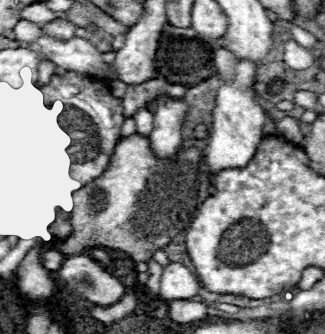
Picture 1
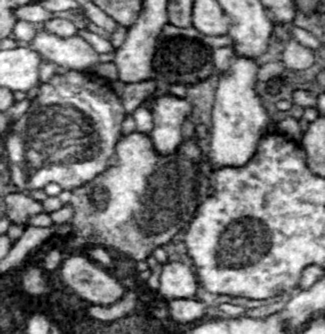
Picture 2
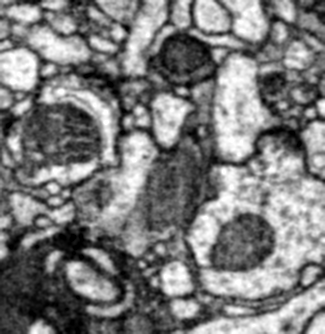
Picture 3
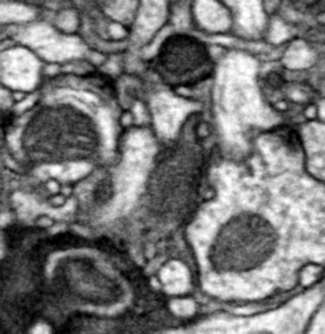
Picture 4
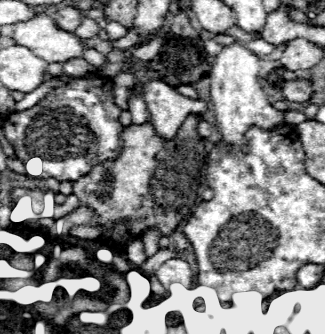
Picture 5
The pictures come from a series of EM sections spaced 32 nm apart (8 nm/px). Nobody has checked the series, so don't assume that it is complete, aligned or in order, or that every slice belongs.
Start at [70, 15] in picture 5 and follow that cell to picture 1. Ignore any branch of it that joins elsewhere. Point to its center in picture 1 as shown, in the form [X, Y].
[63, 31]

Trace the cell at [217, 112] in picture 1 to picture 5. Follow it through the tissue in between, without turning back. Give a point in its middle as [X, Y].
[238, 99]

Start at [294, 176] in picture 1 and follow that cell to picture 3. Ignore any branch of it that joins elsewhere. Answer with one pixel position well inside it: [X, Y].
[271, 214]

